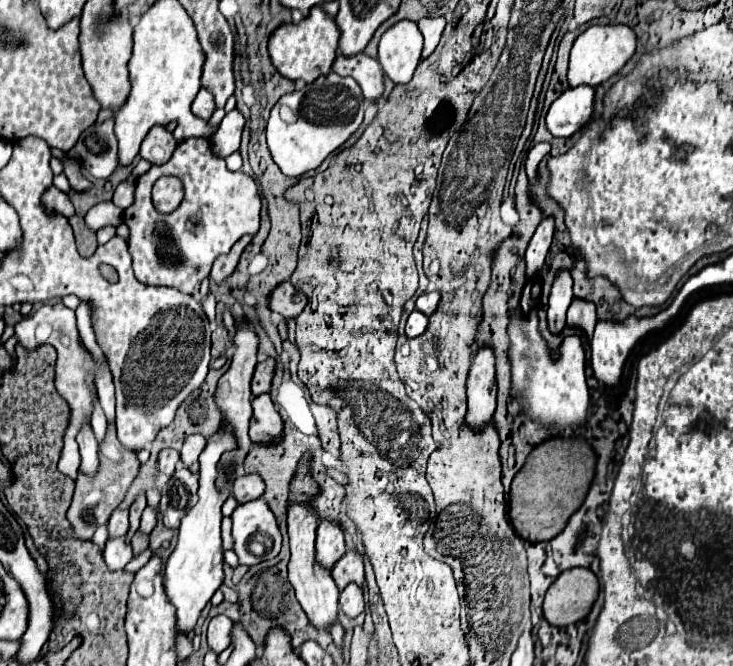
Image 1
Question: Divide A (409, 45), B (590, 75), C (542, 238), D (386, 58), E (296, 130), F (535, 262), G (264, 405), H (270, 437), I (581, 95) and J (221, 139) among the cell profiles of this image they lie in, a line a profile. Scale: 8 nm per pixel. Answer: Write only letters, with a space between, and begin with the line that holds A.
A D
B
C F
E
G H
I
J

